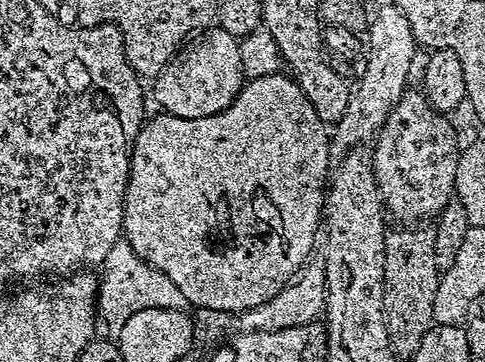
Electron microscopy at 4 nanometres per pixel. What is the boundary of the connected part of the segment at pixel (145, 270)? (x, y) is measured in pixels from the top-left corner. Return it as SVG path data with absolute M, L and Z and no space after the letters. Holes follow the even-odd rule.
M120 239L106 254L104 263L98 272L98 312L102 324L109 328L109 333L119 334L130 316L140 310L150 310L152 307L183 309L186 301L182 290L170 282L170 278L161 268L148 264L128 244ZM101 271L101 272L100 272Z

